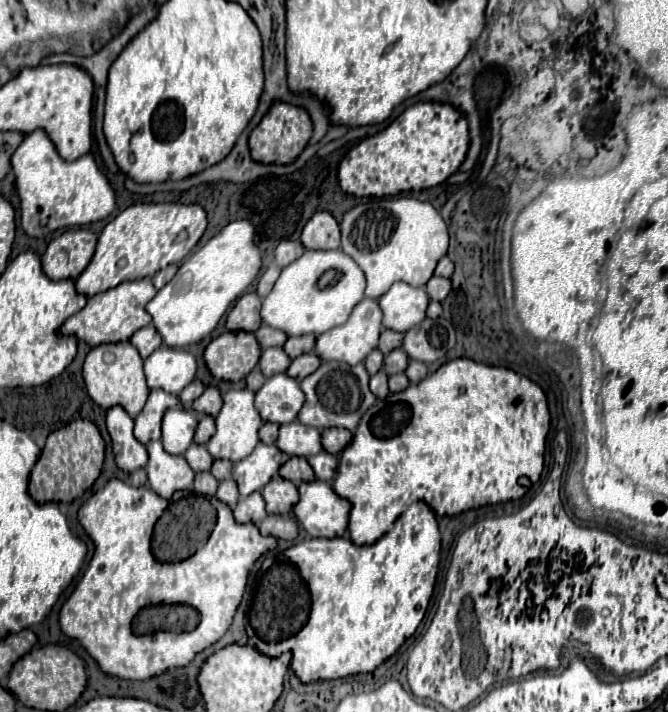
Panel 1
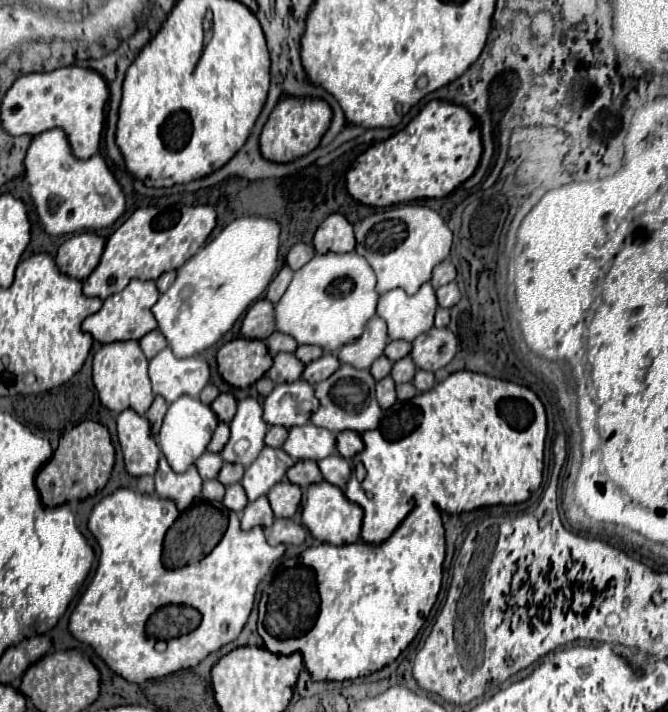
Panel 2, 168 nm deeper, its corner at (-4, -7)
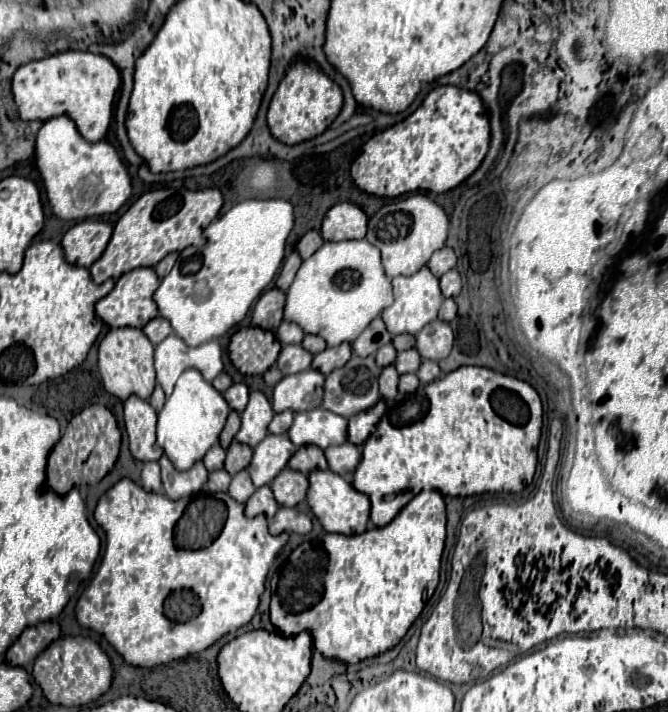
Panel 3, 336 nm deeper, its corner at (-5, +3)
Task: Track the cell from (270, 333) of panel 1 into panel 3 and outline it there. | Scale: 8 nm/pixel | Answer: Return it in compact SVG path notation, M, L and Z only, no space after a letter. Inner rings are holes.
M283 321L277 329L277 339L281 341L281 345L291 345L291 343L301 343L305 337L303 329L297 325L297 323L289 323L289 321Z

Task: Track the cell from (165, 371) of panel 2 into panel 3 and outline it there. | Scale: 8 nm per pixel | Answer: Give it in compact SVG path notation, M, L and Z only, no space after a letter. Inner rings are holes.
M171 333L165 341L155 347L155 371L157 383L165 389L165 395L173 391L177 377L185 369L201 369L203 377L211 383L223 371L223 351L217 341L189 347L181 337Z

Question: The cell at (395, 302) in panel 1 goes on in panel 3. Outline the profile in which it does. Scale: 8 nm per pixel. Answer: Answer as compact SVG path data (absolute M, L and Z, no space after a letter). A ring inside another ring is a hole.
M421 267L417 273L405 277L393 277L393 293L395 301L391 307L387 307L381 317L387 325L387 331L391 335L401 335L401 333L419 333L429 321L437 319L437 311L443 303L443 295L439 289L439 279L429 271L429 267Z

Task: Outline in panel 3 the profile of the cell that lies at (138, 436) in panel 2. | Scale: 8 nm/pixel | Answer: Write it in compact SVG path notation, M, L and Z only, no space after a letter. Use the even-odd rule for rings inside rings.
M131 395L125 401L125 425L133 457L139 461L159 461L163 449L155 443L157 411L151 407L151 403Z

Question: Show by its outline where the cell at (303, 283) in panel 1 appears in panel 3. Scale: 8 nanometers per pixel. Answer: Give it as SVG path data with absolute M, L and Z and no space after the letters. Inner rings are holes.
M367 239L325 243L305 259L287 291L285 321L301 325L305 333L319 335L329 347L355 341L361 331L393 303L391 279L381 265L381 253Z

